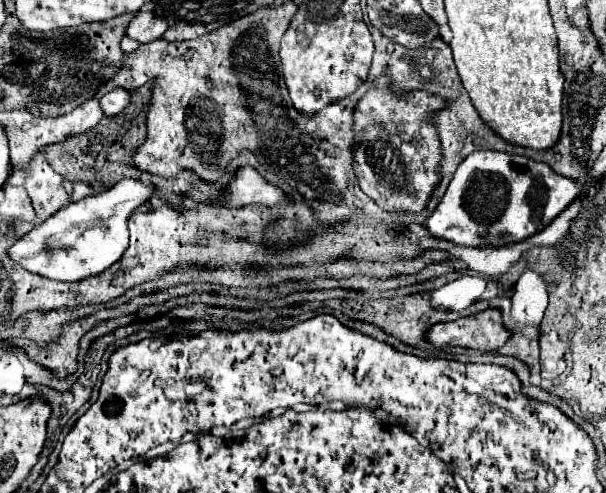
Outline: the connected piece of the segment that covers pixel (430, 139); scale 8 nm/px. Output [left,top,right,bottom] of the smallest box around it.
[355,76,445,212]

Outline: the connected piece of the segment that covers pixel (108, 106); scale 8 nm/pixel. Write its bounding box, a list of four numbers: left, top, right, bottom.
[101,88,129,116]

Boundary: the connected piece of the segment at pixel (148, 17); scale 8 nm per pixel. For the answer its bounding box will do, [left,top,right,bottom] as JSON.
[125,12,167,42]

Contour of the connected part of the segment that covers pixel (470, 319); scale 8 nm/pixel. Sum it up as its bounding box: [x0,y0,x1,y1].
[429,308,511,350]

